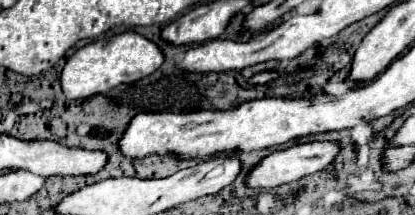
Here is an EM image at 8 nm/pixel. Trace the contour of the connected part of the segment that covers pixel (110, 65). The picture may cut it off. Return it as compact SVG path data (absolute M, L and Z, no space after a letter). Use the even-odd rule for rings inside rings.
M123 32L113 38L103 38L95 40L83 48L79 48L65 64L63 74L61 74L61 86L67 98L71 100L83 100L101 92L107 92L119 84L131 84L137 82L149 74L153 74L161 64L165 56L161 48L141 36L139 32Z

